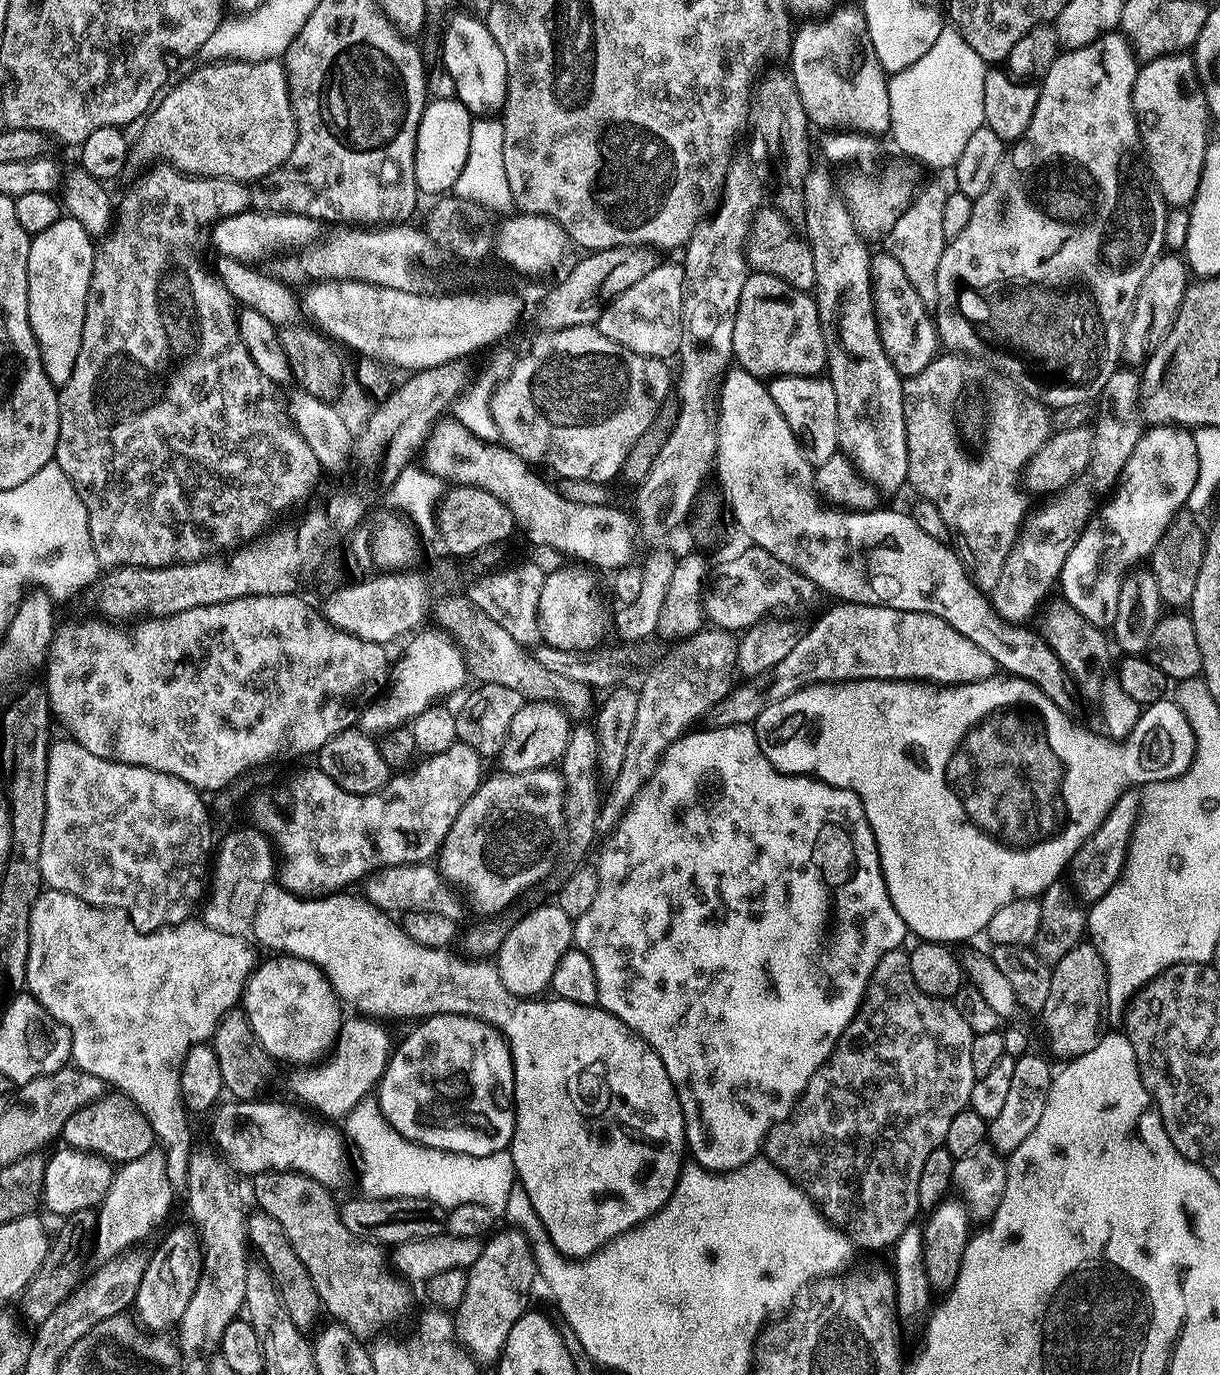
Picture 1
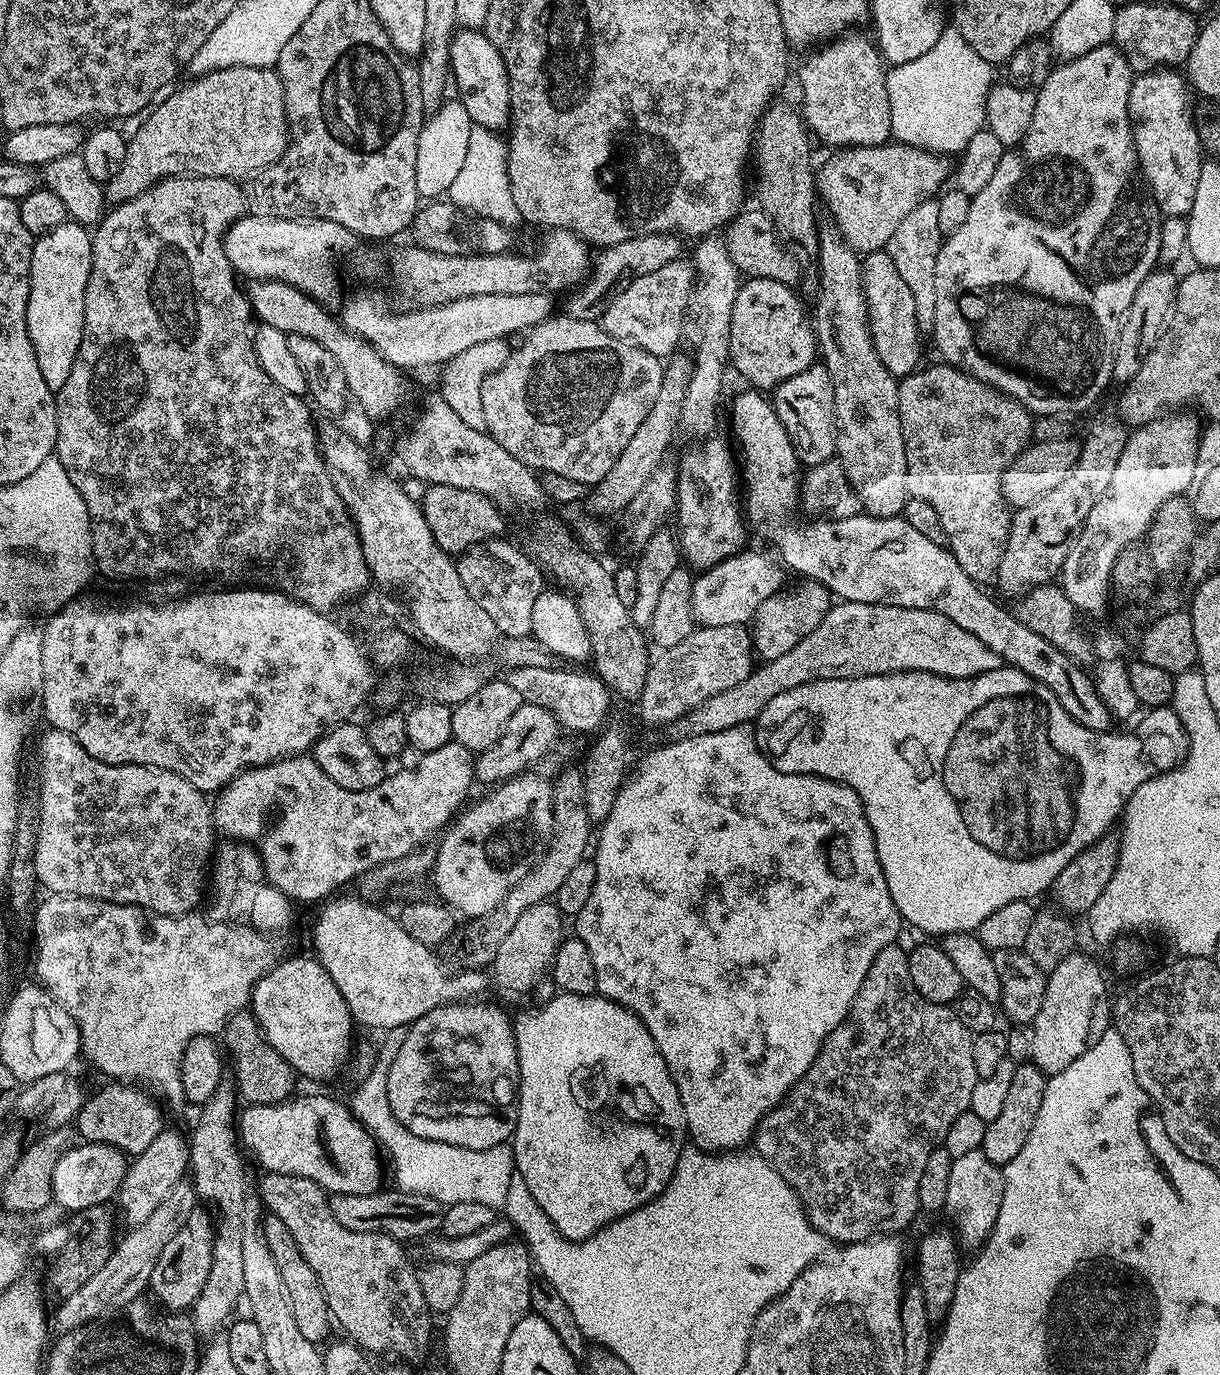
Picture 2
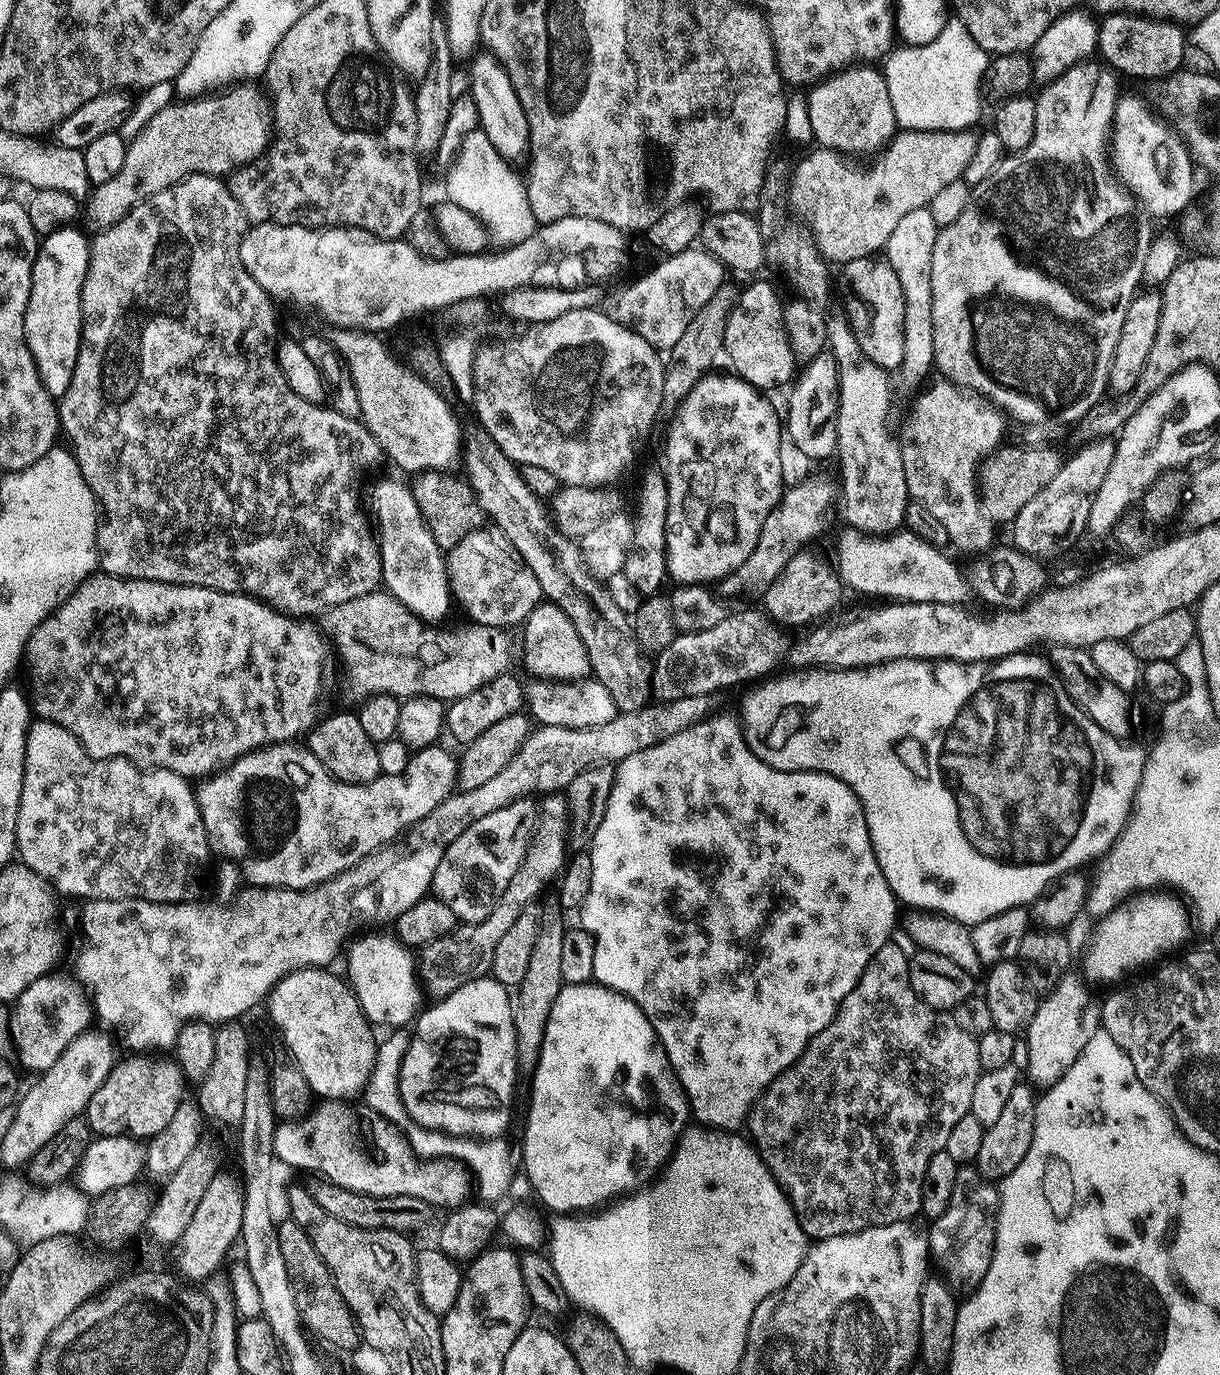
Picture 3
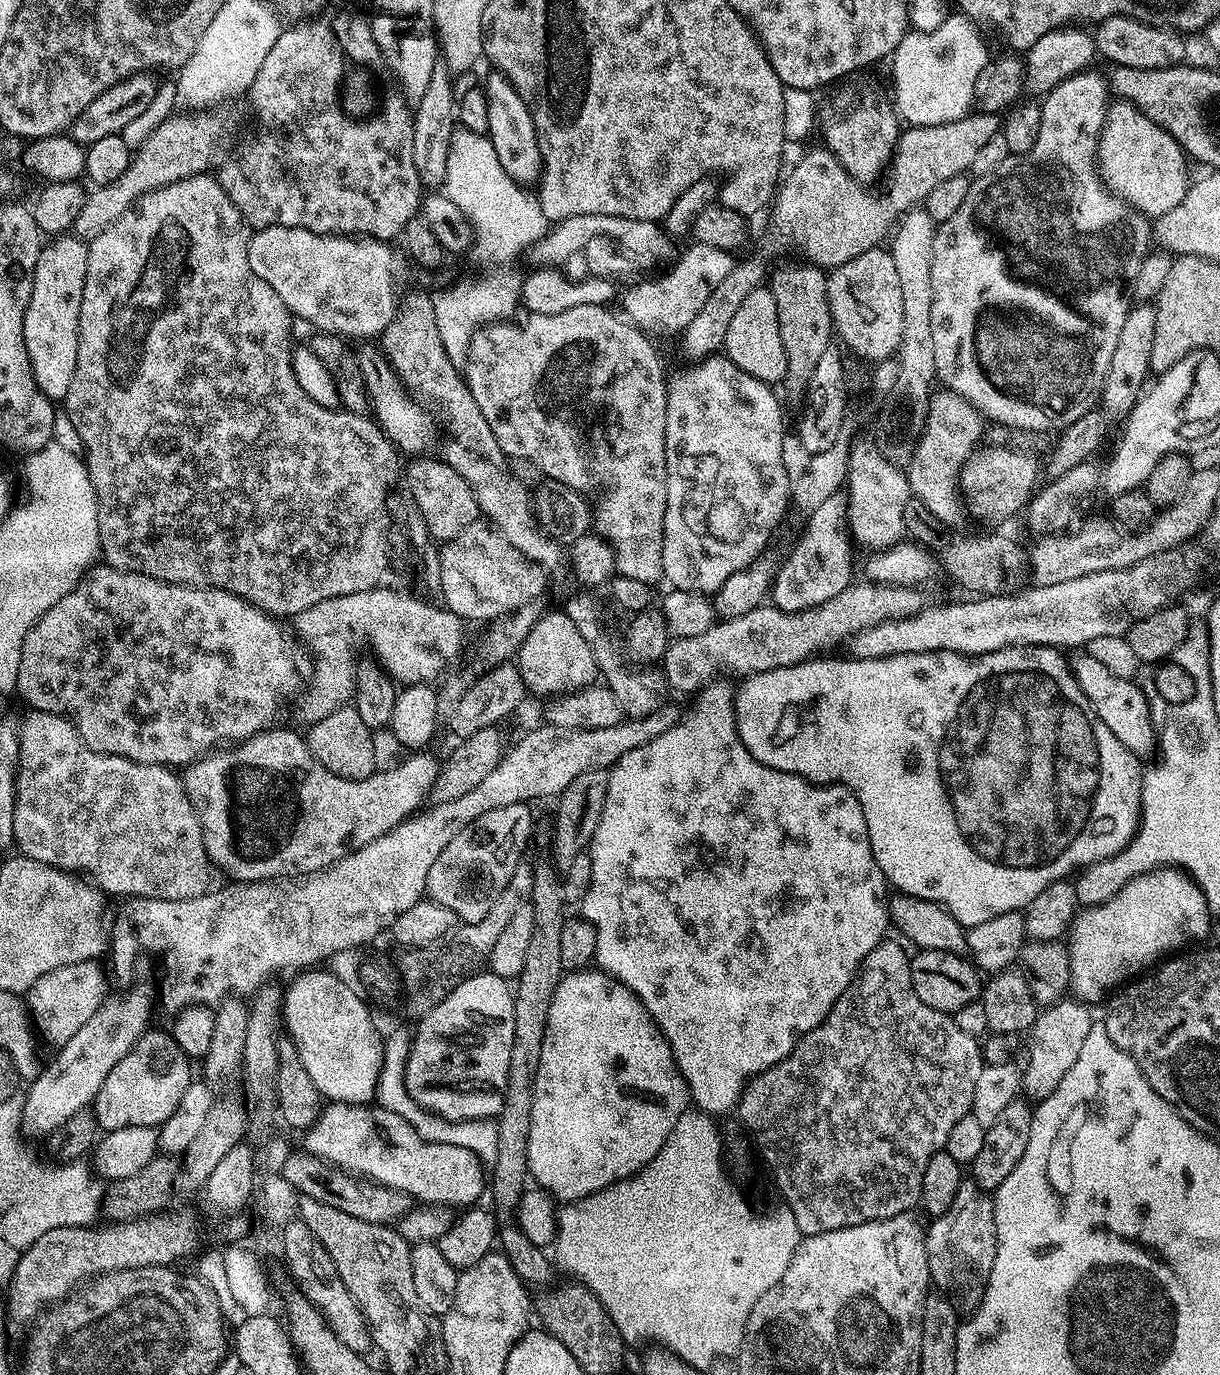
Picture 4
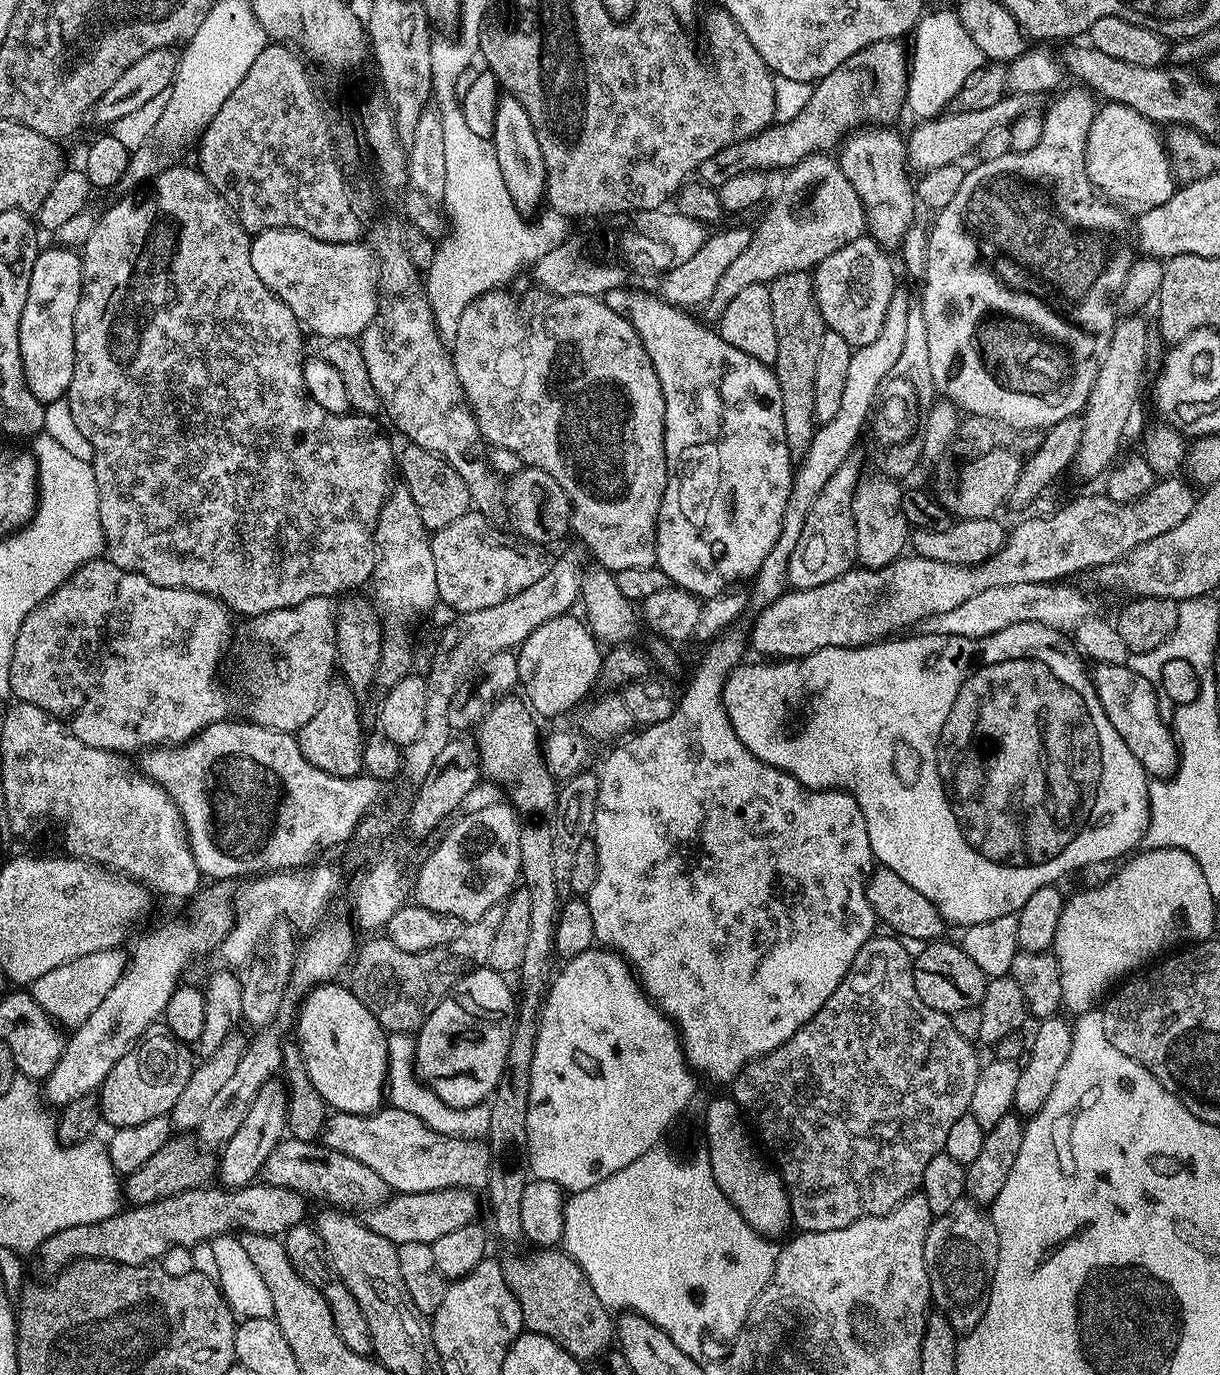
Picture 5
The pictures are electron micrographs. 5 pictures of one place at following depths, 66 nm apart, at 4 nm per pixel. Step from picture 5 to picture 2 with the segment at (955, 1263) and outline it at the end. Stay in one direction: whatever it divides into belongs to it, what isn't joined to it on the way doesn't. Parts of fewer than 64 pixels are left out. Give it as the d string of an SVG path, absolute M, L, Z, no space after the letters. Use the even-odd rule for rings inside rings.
M983 1148L970 1150L970 1154L952 1157L950 1166L950 1190L947 1207L956 1215L954 1231L961 1249L976 1250L992 1233L994 1222L998 1222L998 1210L1002 1210L1004 1174L1001 1165L990 1162Z

